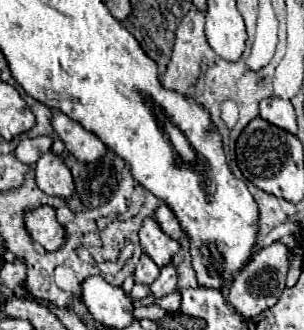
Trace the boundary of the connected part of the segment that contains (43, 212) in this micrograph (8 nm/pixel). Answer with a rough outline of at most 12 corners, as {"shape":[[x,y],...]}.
{"shape":[[40,205],[24,213],[30,237],[46,251],[64,245],[66,231],[54,209]]}

